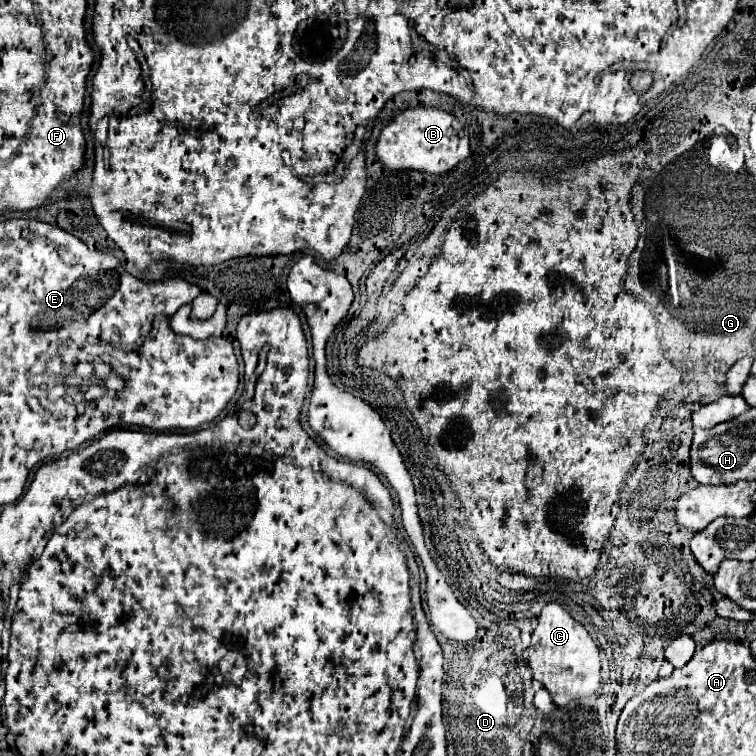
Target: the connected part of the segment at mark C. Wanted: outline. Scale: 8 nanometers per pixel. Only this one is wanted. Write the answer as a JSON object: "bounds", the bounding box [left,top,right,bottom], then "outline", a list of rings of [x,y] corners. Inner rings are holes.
{"bounds":[524,602,600,708],"outline":[[[556,602],[546,604],[538,616],[538,626],[532,632],[530,648],[524,652],[524,662],[550,694],[556,706],[564,708],[572,700],[586,698],[600,688],[600,652],[586,628],[576,622]]]}

